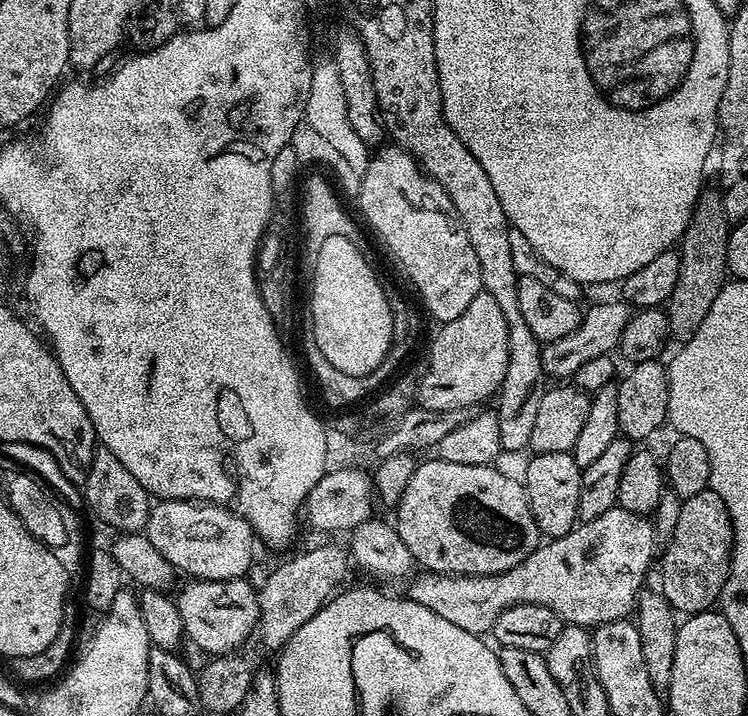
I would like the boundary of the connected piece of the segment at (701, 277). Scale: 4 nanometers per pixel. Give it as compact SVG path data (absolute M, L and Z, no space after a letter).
M703 189L696 200L690 222L678 241L680 254L677 285L668 299L669 335L678 342L688 340L710 312L714 300L727 283L726 250L730 222L725 216L719 189Z

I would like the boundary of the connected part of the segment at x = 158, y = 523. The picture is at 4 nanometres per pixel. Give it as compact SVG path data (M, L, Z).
M162 500L151 505L146 525L148 541L181 573L201 580L239 580L252 568L258 537L245 516L221 503Z

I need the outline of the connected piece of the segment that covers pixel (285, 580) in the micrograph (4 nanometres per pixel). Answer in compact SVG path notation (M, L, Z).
M324 544L280 565L258 592L258 637L263 644L274 651L287 644L289 638L332 599L348 572L348 564L350 568L350 556L345 549L343 552L336 544Z

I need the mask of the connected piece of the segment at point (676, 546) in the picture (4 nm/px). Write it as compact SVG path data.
M705 490L681 503L674 534L670 534L670 538L663 545L662 555L658 560L658 568L660 564L659 591L663 592L677 613L706 612L719 601L732 565L732 545L732 519L726 510L726 502L722 502L718 494Z

